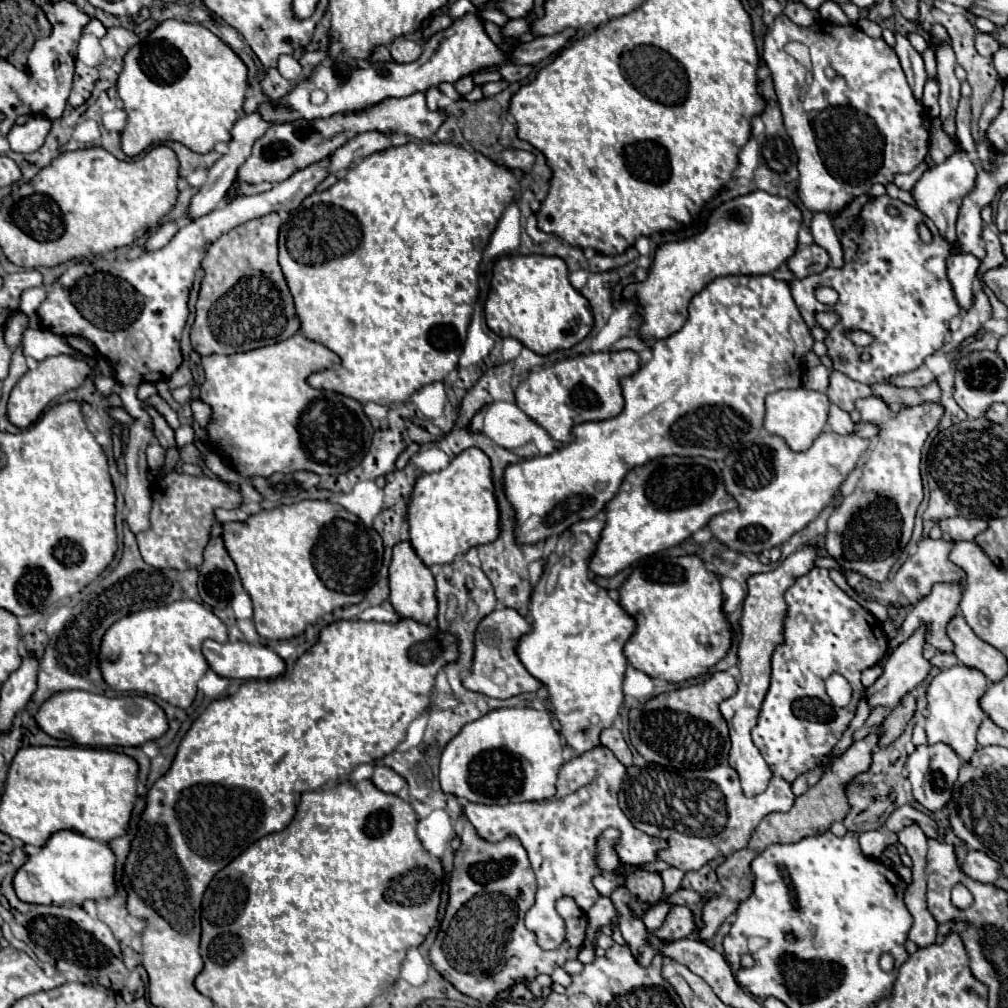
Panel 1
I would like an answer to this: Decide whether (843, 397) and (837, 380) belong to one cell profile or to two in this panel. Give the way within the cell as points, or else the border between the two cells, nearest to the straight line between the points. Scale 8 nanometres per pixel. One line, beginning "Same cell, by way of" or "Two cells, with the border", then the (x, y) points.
Same cell, by way of (836, 390)

